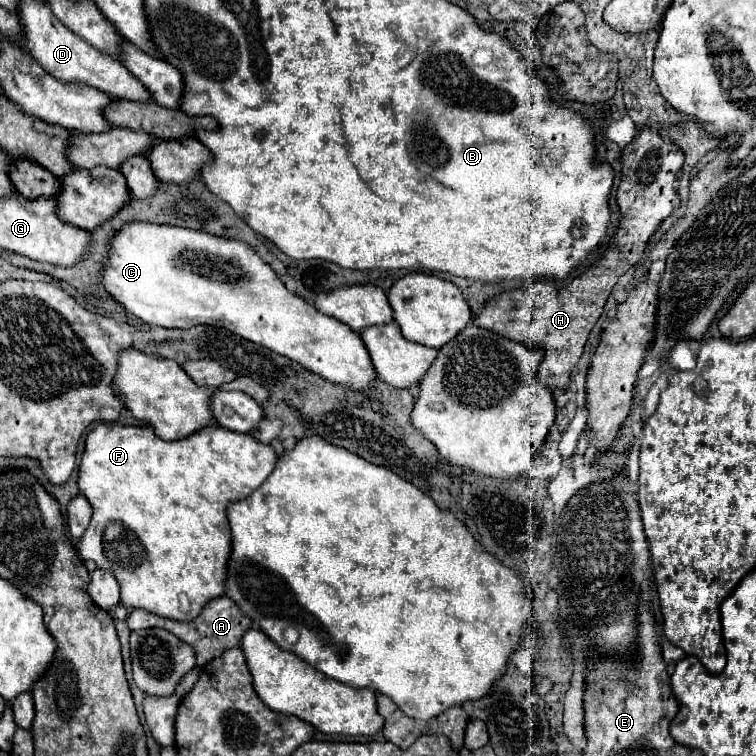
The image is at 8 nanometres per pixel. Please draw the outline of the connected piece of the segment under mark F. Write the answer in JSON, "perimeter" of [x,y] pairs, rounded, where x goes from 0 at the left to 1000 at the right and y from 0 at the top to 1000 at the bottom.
{"perimeter":[[[134,560],[115,575],[112,597],[110,597],[107,615],[104,615],[104,636],[102,636],[104,649],[112,655],[112,660],[123,671],[123,687],[102,718],[104,739],[126,742],[128,750],[142,753],[152,761],[152,766],[160,774],[160,798],[165,803],[176,803],[176,806],[187,803],[210,816],[221,816],[221,819],[231,819],[231,821],[255,821],[279,792],[298,787],[300,742],[306,734],[306,697],[300,689],[300,668],[329,657],[358,628],[364,612],[366,612],[366,602],[358,589],[351,589],[332,575],[308,573],[290,562],[271,565],[271,567],[261,570],[261,575],[253,575],[253,578],[245,578],[237,583],[216,583],[202,573],[202,565],[165,565],[157,560]]]}

